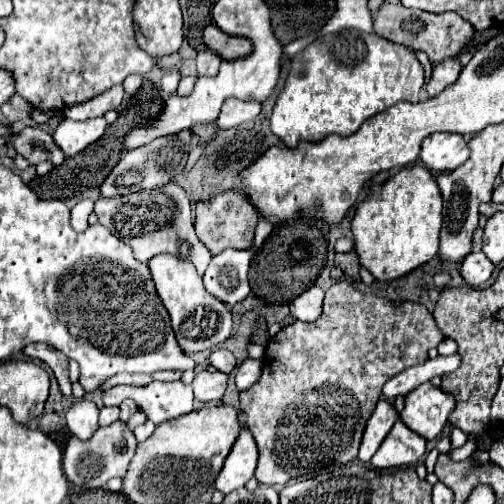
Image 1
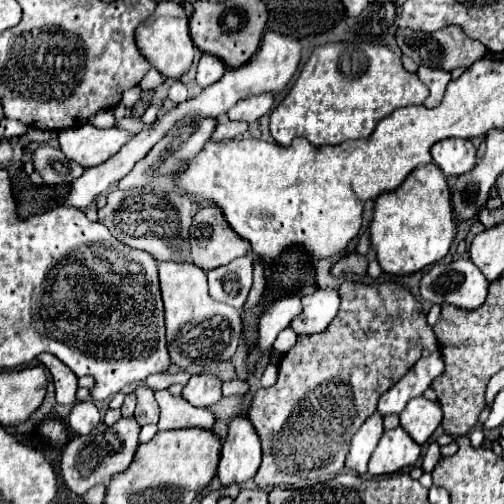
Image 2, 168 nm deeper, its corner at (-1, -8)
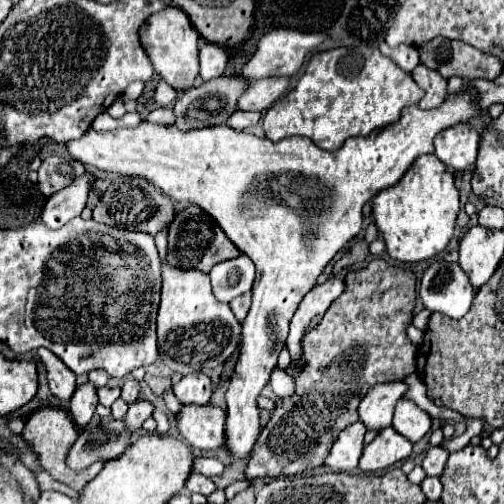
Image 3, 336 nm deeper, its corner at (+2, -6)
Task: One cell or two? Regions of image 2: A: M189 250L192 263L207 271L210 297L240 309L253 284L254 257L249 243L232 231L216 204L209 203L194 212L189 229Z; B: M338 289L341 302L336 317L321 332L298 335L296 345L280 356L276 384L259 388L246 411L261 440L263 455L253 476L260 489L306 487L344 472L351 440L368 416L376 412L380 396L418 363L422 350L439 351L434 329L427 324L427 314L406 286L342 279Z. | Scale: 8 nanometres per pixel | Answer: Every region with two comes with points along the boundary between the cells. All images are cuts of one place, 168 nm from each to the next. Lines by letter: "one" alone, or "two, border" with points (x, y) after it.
A: two, border (251, 254), (248, 253), (232, 258), (226, 263), (207, 271)
B: one

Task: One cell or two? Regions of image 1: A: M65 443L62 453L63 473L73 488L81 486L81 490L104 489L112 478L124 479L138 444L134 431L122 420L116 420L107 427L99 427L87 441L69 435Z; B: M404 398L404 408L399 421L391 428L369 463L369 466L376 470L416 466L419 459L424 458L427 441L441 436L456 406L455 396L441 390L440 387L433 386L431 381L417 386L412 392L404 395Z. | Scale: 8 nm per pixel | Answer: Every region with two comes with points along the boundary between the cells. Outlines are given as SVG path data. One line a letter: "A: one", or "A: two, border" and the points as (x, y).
A: one
B: two, border (399, 419), (413, 430), (427, 440)

